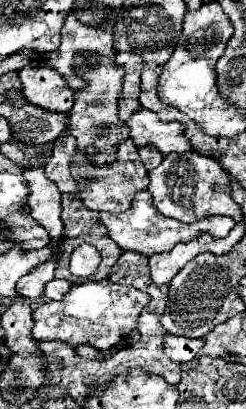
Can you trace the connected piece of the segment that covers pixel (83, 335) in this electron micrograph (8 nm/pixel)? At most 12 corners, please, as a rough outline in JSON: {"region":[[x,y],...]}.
{"region":[[110,280],[34,310],[34,340],[106,350],[150,296]]}

